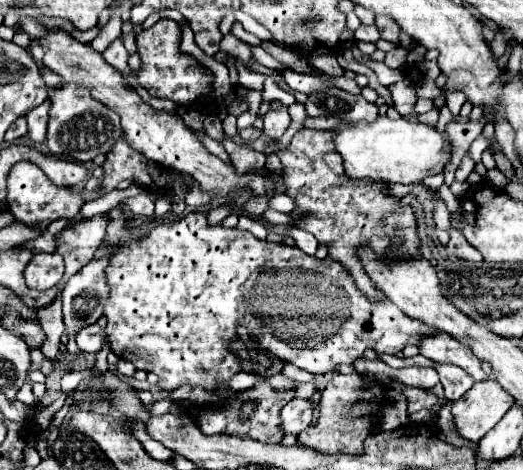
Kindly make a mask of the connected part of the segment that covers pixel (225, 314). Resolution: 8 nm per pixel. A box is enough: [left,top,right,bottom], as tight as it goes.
[105,209,427,395]

